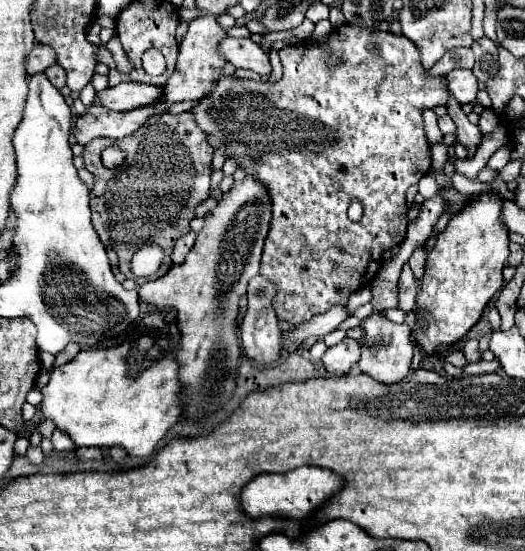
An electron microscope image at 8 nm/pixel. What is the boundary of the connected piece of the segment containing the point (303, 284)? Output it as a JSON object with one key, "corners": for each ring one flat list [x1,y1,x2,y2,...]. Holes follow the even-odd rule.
{"corners":[[342,25,336,27,328,39,328,47,342,55,344,63,336,69,324,67,324,55,318,45,312,43,300,43,294,47,284,47,279,51,279,58,283,68,282,79,276,83,256,83,252,79,244,81,240,77,232,77,232,73,222,73,222,77,216,81,212,87,212,93,202,97,190,113,194,115,194,121,200,125,200,129,206,133,208,143,212,145,214,151,224,149,224,157,232,157,240,169,246,171,246,175,256,177,270,195,272,201,272,227,268,231,266,243,264,243,264,253,262,253,262,265,260,265,260,275,268,277,276,289,278,295,274,297,274,309,280,321,286,321,290,325,300,325,304,321,310,321,314,315,326,313,328,309,336,305,346,305,348,297,366,287,382,267,382,255,384,251,390,251,394,245,400,245,406,237,406,227,408,227,408,207,406,207,406,189,410,185,416,185,426,173,430,173,430,143,424,135,422,127,422,111,432,109,436,105,446,105,448,103,448,93,444,89,444,83,440,77,426,77,424,67,420,65,420,55,418,49,412,41,408,41,404,35,394,35,394,33,382,33,382,31,370,31,370,29,360,29,352,25],[370,47,378,47,380,55,374,57,370,55],[350,197,358,197,360,203,364,205,364,215,360,221,350,221,346,217,346,209,350,205]]}

